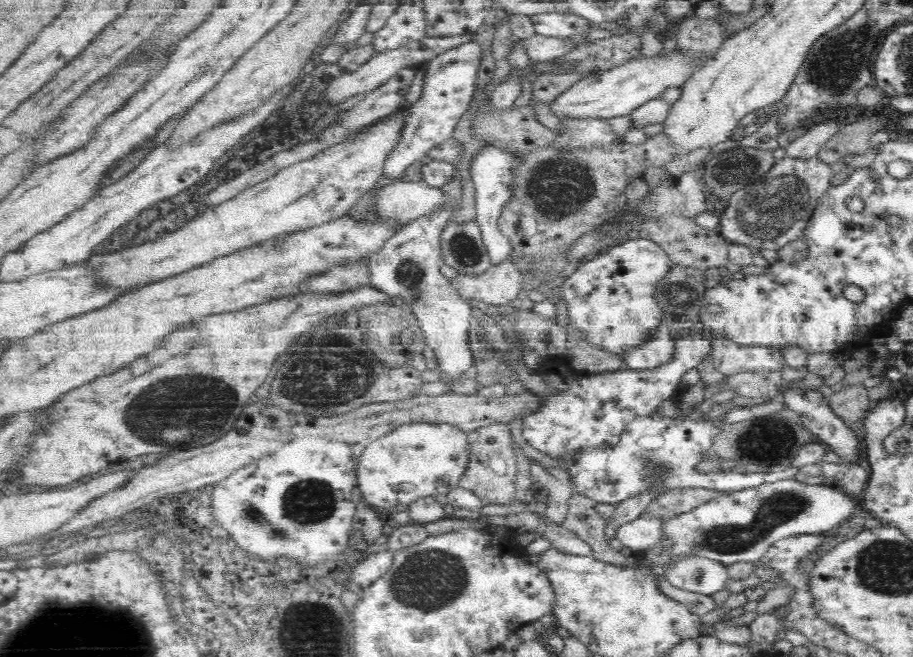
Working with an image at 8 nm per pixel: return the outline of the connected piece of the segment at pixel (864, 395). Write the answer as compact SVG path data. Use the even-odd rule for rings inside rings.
M864 383L847 386L827 398L830 409L849 424L866 418L876 404L869 398L869 390Z

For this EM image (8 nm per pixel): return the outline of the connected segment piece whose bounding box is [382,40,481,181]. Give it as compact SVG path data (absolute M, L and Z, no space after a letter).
M470 40L430 60L426 68L426 86L416 103L410 105L410 118L403 131L402 142L385 160L382 174L388 180L400 180L408 166L426 158L437 146L453 136L456 124L468 112L477 90L477 74L481 48Z

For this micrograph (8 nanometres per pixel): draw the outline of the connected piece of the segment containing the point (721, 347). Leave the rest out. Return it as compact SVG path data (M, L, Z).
M716 338L711 343L711 352L715 368L726 378L743 371L779 374L787 367L783 352L771 347L742 347Z

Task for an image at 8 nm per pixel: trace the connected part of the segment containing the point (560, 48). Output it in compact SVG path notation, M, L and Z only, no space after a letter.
M540 34L523 38L521 43L524 54L530 63L559 60L562 56L572 54L573 51L573 46L569 42Z

